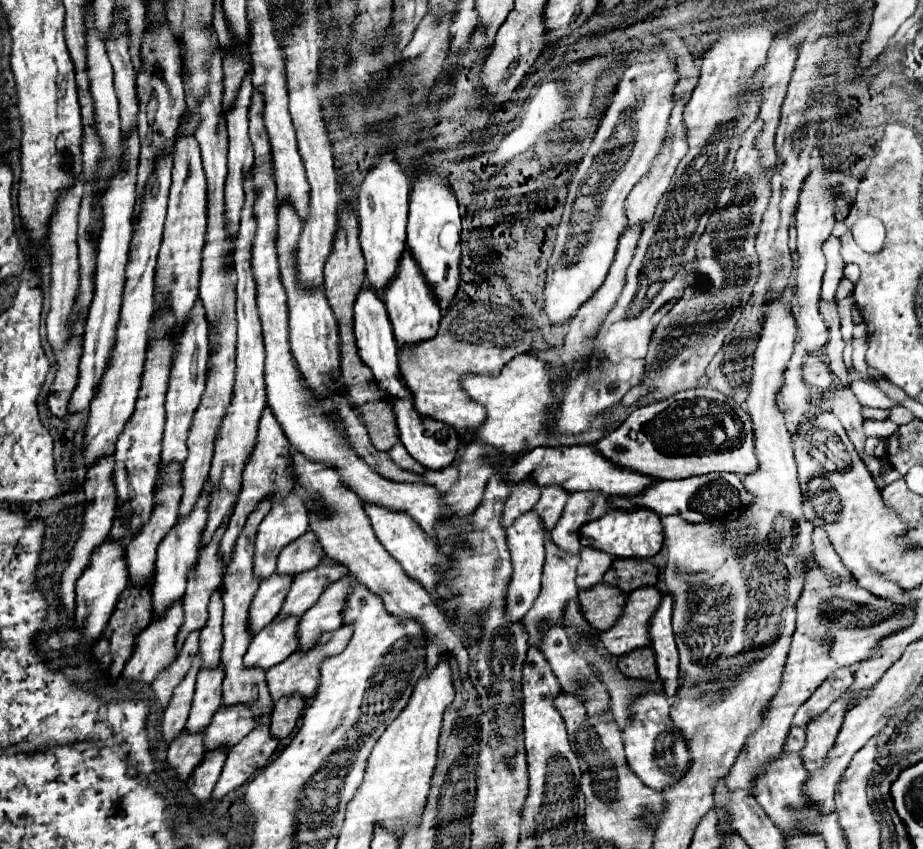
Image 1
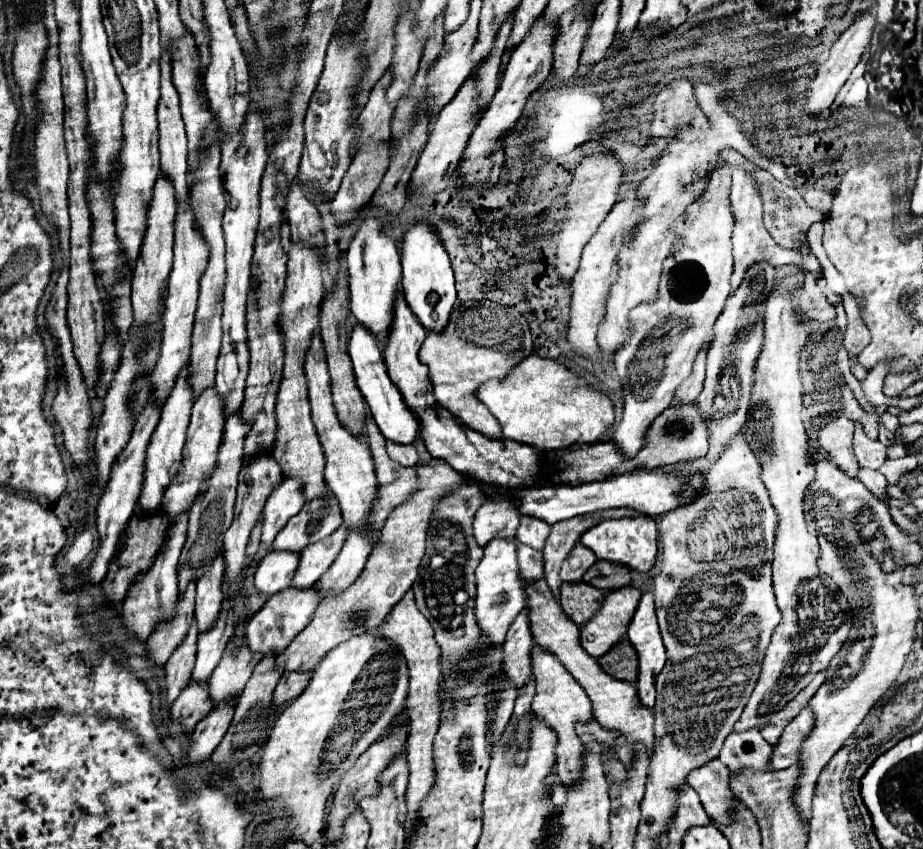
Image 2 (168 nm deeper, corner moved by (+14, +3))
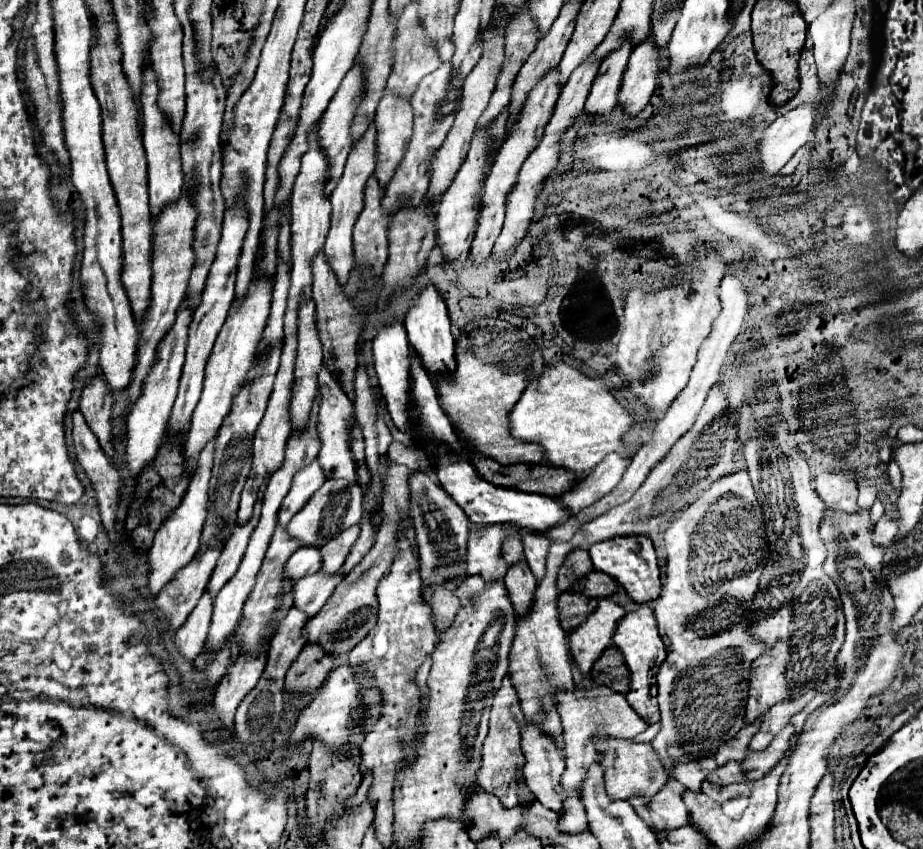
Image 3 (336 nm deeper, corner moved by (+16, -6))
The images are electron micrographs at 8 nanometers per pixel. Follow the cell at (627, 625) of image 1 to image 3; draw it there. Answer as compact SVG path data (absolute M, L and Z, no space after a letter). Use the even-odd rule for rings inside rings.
M600 600L598 608L568 636L568 648L574 664L582 674L588 674L596 658L610 644L624 608L612 600Z

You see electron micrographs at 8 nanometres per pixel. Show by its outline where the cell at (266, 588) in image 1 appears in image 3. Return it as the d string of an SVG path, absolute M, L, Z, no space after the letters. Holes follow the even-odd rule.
M316 546L298 548L284 566L284 574L290 580L300 580L318 570L320 570L320 548L316 548Z

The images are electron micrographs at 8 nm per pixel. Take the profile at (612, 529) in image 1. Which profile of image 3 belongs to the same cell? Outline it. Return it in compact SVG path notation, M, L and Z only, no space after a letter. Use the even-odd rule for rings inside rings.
M620 536L620 538L604 540L604 542L594 544L588 552L590 552L590 558L592 558L594 570L600 570L600 572L612 576L634 602L644 604L644 602L656 600L660 596L660 590L662 590L660 570L658 570L658 564L656 564L654 546L646 536L642 536L642 538Z

